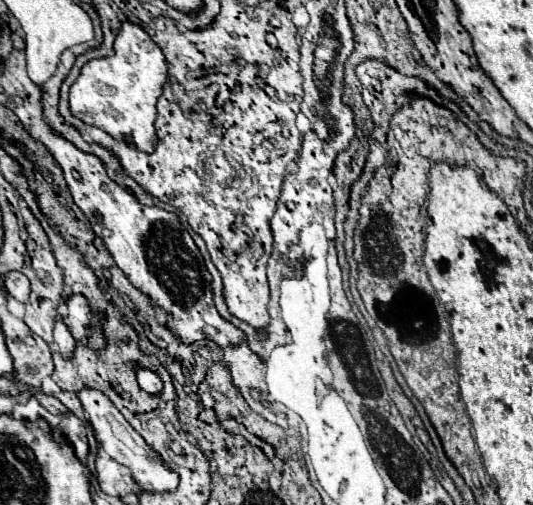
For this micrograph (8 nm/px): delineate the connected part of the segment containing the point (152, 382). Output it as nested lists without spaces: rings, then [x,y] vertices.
[[[134,365],[134,375],[136,375],[136,381],[140,385],[140,389],[152,397],[160,397],[162,391],[164,391],[164,383],[162,383],[162,377],[158,371],[152,371],[152,369],[146,369],[144,365]]]

